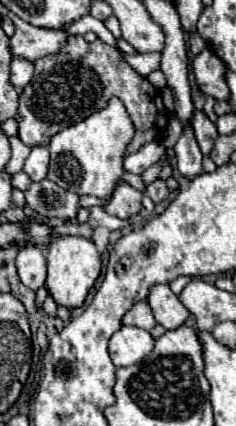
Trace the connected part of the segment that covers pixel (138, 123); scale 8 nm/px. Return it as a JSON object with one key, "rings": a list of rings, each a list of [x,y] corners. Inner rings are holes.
{"rings":[[[79,35],[69,37],[59,53],[35,61],[35,77],[19,95],[17,135],[29,147],[49,145],[51,137],[59,131],[105,109],[111,97],[119,97],[123,101],[135,125],[135,137],[127,145],[125,155],[139,151],[153,139],[163,139],[163,133],[167,129],[167,109],[163,107],[161,93],[123,59],[117,47],[107,45],[101,39],[87,43]]]}

